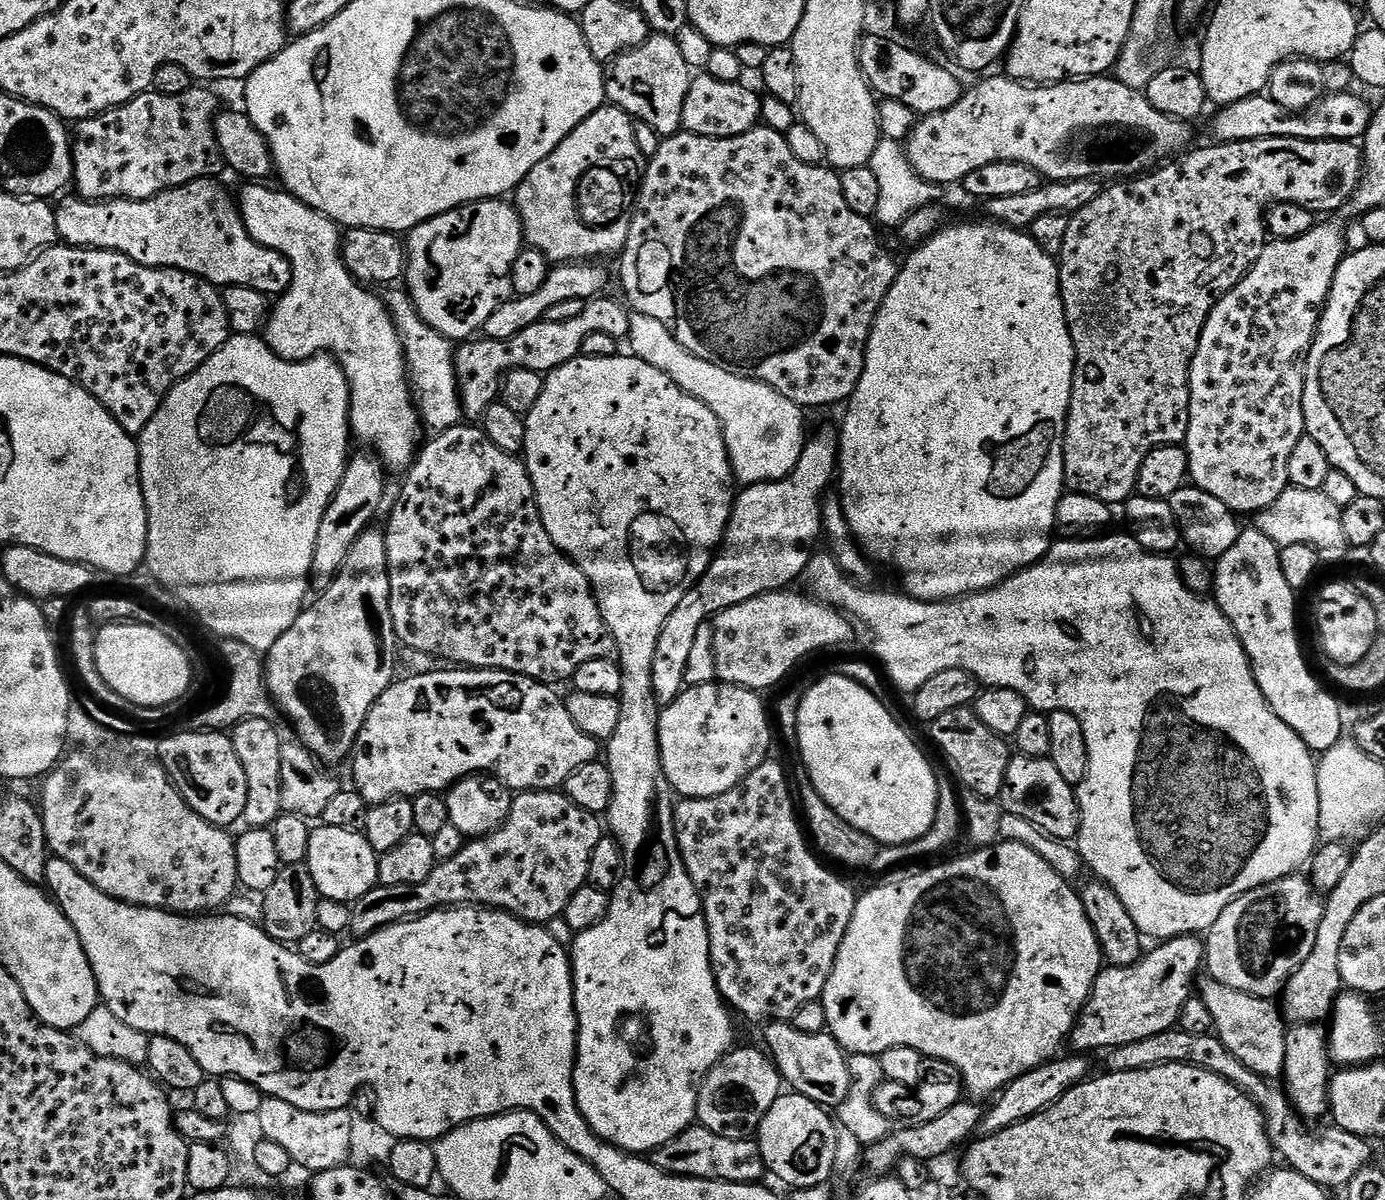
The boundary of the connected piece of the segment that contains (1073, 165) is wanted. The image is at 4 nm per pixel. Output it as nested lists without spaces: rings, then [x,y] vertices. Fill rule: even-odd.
[[[1004,74],[991,76],[984,78],[989,78],[989,80],[984,80],[981,84],[974,85],[973,88],[969,87],[964,93],[964,97],[958,102],[954,102],[952,108],[923,117],[908,135],[906,147],[910,162],[916,172],[929,180],[931,184],[941,186],[949,186],[948,184],[959,185],[966,178],[966,174],[970,174],[974,170],[978,170],[978,166],[986,166],[990,162],[1022,162],[1034,169],[1041,178],[1048,182],[1077,180],[1078,178],[1105,178],[1104,176],[1112,176],[1108,178],[1135,178],[1189,151],[1191,144],[1188,143],[1192,140],[1193,127],[1189,121],[1176,120],[1173,116],[1162,114],[1162,110],[1158,110],[1150,103],[1143,91],[1126,86],[1121,80],[1117,80],[1111,75],[1105,74],[1078,80],[1065,80],[1047,86],[1033,86],[1027,82],[1013,80]]]

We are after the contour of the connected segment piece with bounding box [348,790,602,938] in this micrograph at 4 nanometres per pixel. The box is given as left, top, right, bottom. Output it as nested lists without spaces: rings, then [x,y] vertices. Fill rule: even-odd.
[[[563,791],[513,795],[512,809],[503,824],[488,836],[469,839],[464,848],[454,854],[454,858],[439,861],[426,882],[418,882],[418,886],[377,886],[358,898],[351,905],[348,932],[356,938],[369,936],[379,928],[397,924],[400,920],[411,920],[413,916],[439,912],[442,908],[453,906],[499,908],[528,924],[547,926],[554,918],[563,916],[566,902],[570,902],[570,898],[574,898],[574,894],[578,894],[578,890],[589,883],[590,854],[594,854],[594,846],[598,846],[602,839],[600,824],[602,828],[602,820],[597,813],[574,806],[574,802],[570,802]]]

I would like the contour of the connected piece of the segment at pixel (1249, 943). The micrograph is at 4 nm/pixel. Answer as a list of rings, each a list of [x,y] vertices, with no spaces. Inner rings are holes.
[[[1293,874],[1270,882],[1266,886],[1258,886],[1254,890],[1250,890],[1246,894],[1239,896],[1234,902],[1230,902],[1230,906],[1226,906],[1226,910],[1222,910],[1222,914],[1218,914],[1218,922],[1214,922],[1214,926],[1209,928],[1206,933],[1206,972],[1211,979],[1218,981],[1220,984],[1230,986],[1234,990],[1238,990],[1242,994],[1250,994],[1257,996],[1263,1000],[1272,1000],[1279,997],[1283,993],[1284,988],[1288,985],[1288,980],[1301,968],[1306,962],[1306,958],[1310,958],[1310,950],[1314,950],[1314,942],[1318,938],[1318,925],[1322,922],[1322,914],[1324,913],[1325,897],[1317,892],[1311,879],[1304,874]]]

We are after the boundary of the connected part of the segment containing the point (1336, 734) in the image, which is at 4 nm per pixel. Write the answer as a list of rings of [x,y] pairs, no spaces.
[[[1255,526],[1241,531],[1238,542],[1214,564],[1214,599],[1234,626],[1266,702],[1306,742],[1313,754],[1330,750],[1345,735],[1340,704],[1316,681],[1296,633],[1297,593],[1282,575],[1280,549]]]

